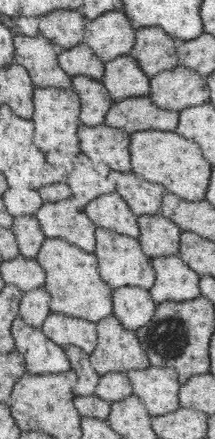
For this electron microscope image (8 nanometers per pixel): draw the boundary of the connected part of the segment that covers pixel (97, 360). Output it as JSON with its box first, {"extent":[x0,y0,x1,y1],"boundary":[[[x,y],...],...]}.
{"extent":[89,316,150,376],"boundary":[[[117,316],[99,319],[96,326],[97,347],[89,354],[89,362],[100,376],[150,366],[149,356],[139,343],[135,330],[123,327]]]}

